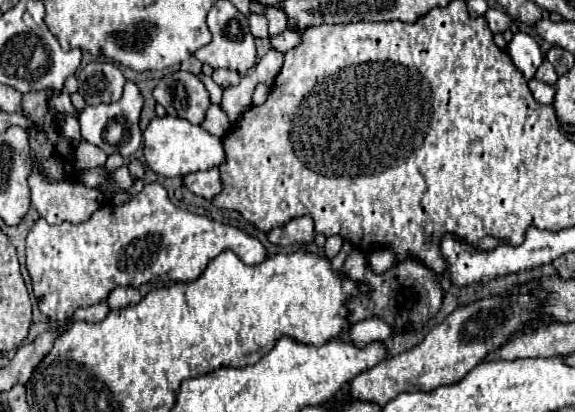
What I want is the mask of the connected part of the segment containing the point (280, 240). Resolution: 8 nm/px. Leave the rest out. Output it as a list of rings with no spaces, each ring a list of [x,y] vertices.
[[[309,216],[293,218],[285,226],[275,228],[269,232],[269,242],[277,246],[291,246],[291,244],[311,244],[315,236],[313,220]]]

